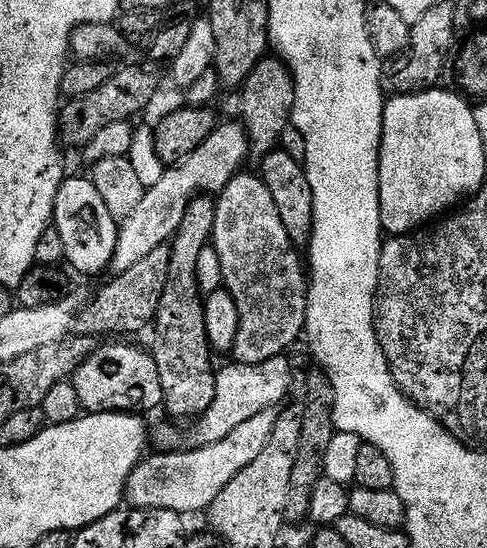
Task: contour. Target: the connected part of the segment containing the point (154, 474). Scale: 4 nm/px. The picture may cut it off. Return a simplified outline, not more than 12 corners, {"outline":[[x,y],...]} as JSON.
{"outline":[[276,408],[219,443],[142,456],[135,509],[208,510],[259,457]]}

